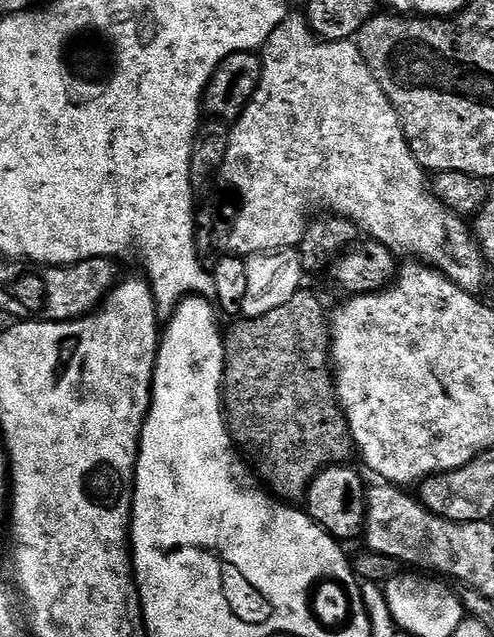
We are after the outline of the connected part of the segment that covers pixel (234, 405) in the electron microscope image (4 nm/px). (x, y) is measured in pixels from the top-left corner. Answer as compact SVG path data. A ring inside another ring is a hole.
M298 290L287 304L279 304L279 308L263 316L242 317L237 320L241 322L235 323L224 335L225 375L221 396L229 435L236 449L251 463L258 479L278 499L289 504L296 503L296 498L306 497L318 472L327 466L348 463L349 457L355 454L353 437L337 400L335 375L331 369L330 319L320 300L307 290Z

